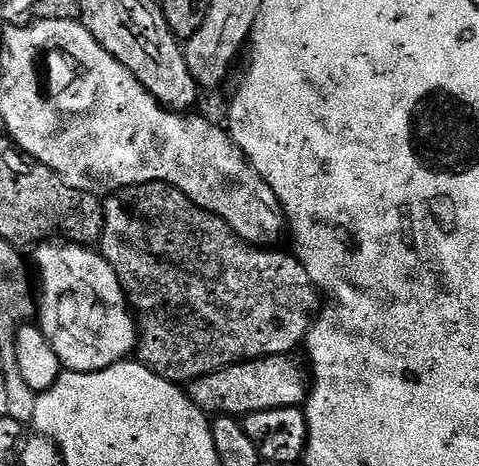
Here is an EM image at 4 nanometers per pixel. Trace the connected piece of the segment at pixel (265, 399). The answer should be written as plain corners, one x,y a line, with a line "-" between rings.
290,356
258,357
256,361
242,361
240,365
231,365
227,369
218,369
204,377
190,382
189,396
193,404
207,415
222,415
242,419
253,411
270,409
294,409
302,406
309,396
309,381
303,378
303,369

